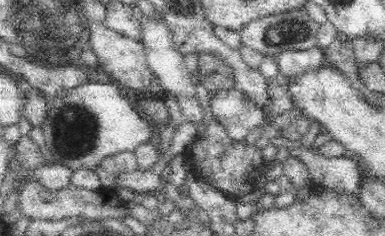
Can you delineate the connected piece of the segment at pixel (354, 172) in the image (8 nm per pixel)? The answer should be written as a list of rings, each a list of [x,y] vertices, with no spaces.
[[[285,135],[270,138],[268,142],[275,148],[287,148],[291,157],[303,162],[316,188],[340,190],[358,196],[360,170],[353,159],[345,158],[343,155],[340,157],[323,156],[317,152],[317,149],[307,148],[300,140],[291,140]]]

